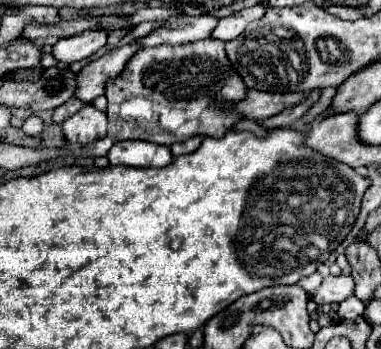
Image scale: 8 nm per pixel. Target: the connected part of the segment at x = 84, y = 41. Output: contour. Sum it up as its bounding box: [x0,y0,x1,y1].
[51,30,107,64]

